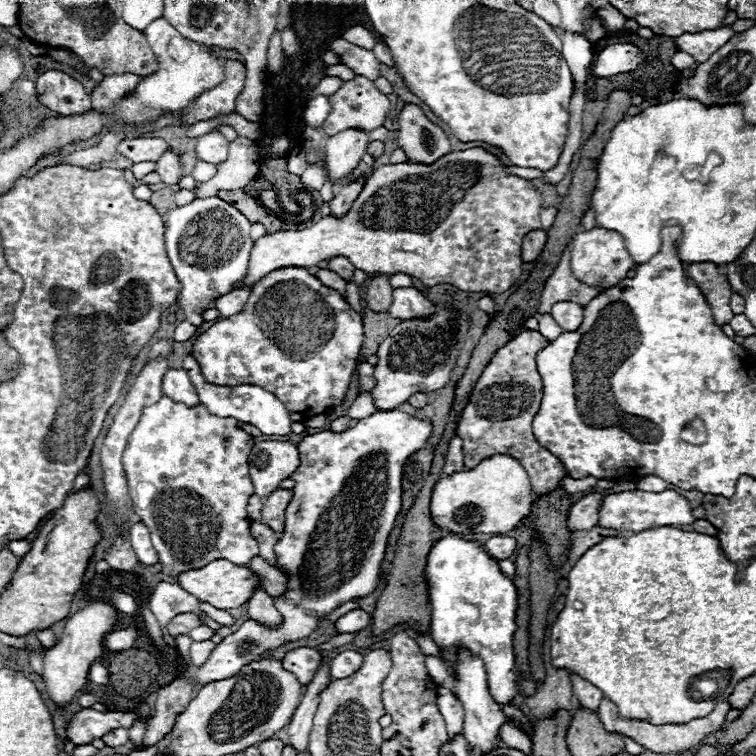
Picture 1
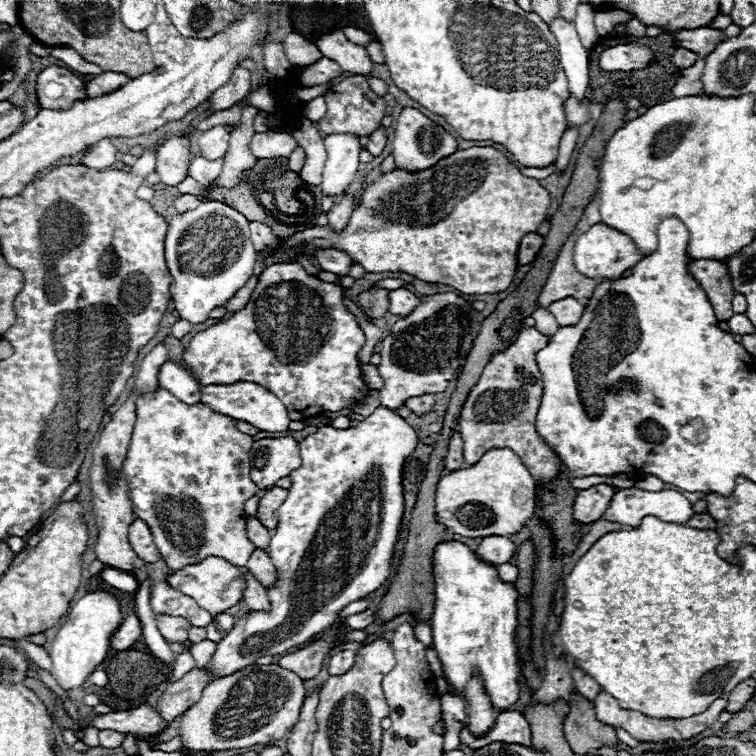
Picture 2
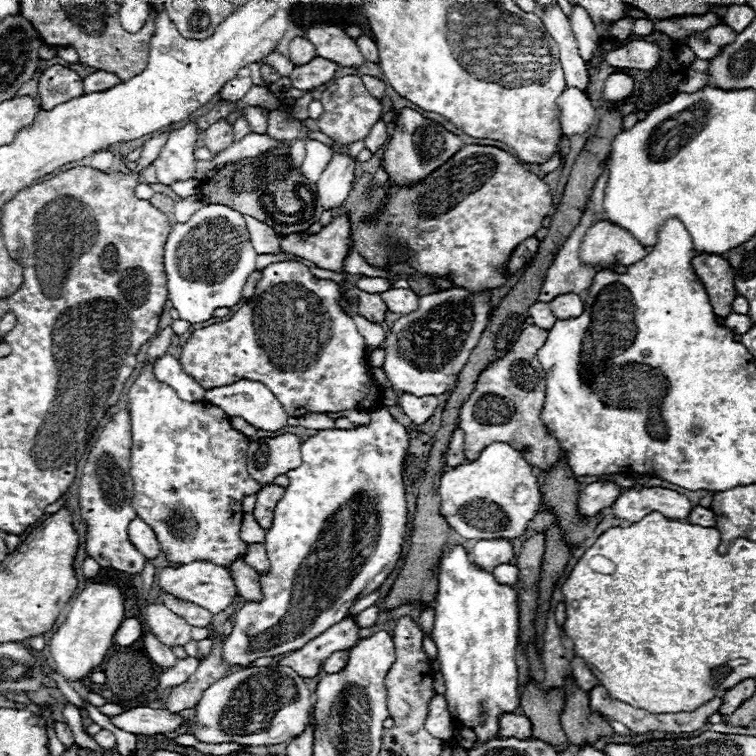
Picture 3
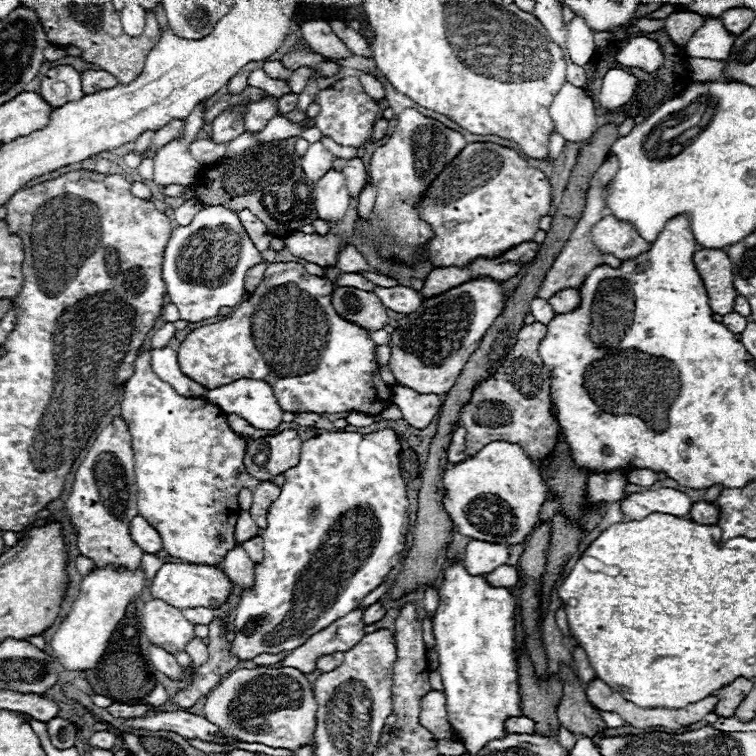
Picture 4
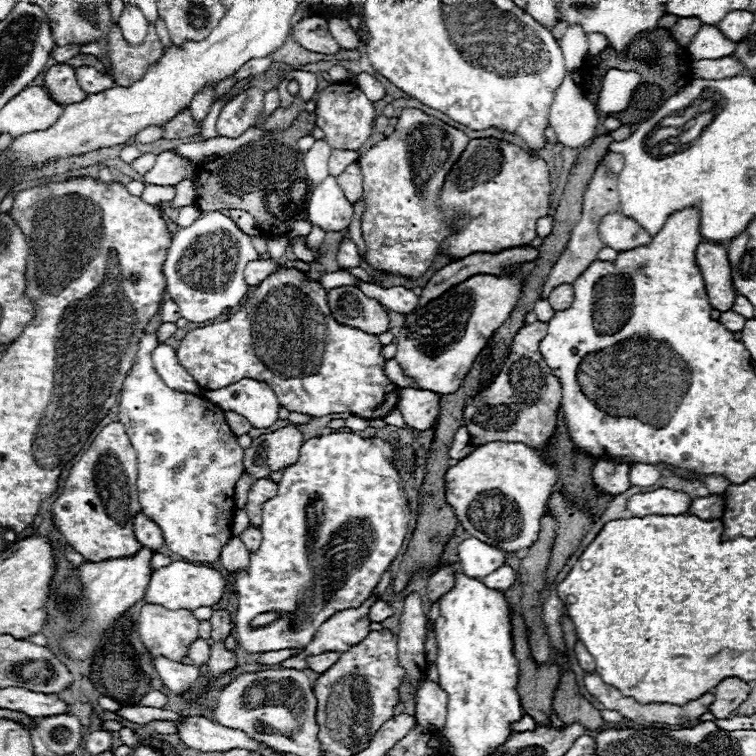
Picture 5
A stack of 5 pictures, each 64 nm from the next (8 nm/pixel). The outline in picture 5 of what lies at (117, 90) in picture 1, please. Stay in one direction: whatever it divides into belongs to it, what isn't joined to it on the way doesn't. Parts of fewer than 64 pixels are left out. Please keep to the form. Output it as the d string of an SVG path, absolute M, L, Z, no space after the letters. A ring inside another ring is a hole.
M80 66L80 68L76 68L76 80L82 86L82 90L86 90L88 94L96 94L96 92L102 92L102 90L114 86L114 82L110 80L110 76L98 72L92 66Z

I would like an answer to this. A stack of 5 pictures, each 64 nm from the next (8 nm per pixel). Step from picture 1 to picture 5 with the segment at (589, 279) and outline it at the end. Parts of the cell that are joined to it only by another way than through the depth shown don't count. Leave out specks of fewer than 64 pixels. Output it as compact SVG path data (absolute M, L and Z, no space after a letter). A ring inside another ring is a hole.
M618 212L606 214L602 218L600 238L604 246L614 248L616 252L630 250L630 248L648 244L652 240L650 234L646 234L646 230L642 230L642 226L634 222L634 218L626 218L624 214L618 214Z

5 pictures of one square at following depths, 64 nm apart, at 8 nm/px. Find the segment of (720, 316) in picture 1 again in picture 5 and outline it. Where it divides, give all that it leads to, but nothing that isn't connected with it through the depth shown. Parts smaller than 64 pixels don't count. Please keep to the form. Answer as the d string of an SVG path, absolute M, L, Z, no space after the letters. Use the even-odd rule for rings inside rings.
M700 242L696 248L696 262L706 284L710 306L720 312L730 310L734 306L736 290L732 286L726 246L718 242Z

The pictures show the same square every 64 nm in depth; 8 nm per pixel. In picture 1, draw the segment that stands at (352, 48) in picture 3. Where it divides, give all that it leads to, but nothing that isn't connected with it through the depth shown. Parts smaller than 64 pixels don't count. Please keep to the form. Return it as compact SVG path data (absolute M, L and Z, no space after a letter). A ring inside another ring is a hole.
M344 38L330 40L326 48L330 52L334 52L340 58L340 62L346 68L350 68L354 74L362 74L362 76L366 76L370 80L376 80L378 78L378 66L380 66L380 62L372 54L372 50L354 46L354 44L346 42Z

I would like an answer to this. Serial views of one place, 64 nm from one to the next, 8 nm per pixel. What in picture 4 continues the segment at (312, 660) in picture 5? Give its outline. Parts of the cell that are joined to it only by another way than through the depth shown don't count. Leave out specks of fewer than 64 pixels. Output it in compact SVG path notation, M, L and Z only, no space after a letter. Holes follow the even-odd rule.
M342 652L326 654L326 656L322 656L322 658L316 660L316 668L318 668L320 672L330 672L330 670L334 670L336 666L340 666L342 660L344 660L344 654L342 654Z

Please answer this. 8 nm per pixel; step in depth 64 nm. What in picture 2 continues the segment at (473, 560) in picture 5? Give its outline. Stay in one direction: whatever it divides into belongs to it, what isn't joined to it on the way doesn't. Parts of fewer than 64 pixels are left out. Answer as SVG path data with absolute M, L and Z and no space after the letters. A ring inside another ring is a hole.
M488 536L488 538L482 538L482 542L478 544L478 548L474 552L484 562L498 566L498 564L508 562L516 554L516 546L506 536Z

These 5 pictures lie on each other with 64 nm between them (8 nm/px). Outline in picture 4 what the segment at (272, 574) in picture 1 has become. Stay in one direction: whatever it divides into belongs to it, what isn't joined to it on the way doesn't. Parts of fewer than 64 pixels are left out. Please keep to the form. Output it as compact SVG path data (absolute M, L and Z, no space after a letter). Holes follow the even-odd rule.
M260 534L254 536L254 538L250 538L250 540L246 540L242 546L244 546L244 550L248 552L248 556L250 556L254 562L262 558L262 536L260 536Z

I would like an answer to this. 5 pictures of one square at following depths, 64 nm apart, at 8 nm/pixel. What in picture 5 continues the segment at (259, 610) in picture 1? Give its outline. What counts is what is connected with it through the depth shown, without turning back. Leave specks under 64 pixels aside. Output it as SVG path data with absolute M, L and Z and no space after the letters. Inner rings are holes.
M234 534L226 542L226 546L222 548L222 566L230 572L236 572L236 570L248 566L248 550L242 544L242 540Z

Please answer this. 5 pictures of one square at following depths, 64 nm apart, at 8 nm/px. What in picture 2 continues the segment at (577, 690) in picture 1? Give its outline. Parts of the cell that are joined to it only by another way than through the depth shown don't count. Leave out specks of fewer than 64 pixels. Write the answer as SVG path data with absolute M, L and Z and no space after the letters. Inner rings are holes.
M574 666L572 668L572 680L574 680L574 688L588 700L594 700L596 694L600 692L598 682L594 682L594 678L590 678L582 668Z

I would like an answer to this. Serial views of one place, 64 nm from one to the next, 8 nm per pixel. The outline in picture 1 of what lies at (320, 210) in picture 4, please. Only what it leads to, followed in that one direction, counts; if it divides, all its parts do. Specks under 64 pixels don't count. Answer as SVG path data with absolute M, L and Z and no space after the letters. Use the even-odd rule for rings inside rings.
M354 128L330 136L324 144L328 180L340 182L344 176L348 176L358 166L362 154L366 152L368 142L370 142L368 132L354 130Z

